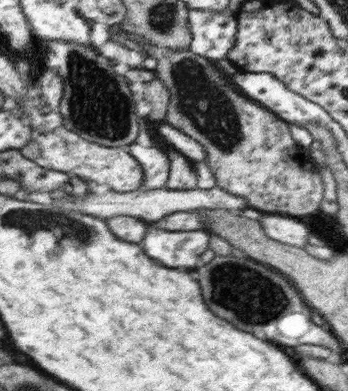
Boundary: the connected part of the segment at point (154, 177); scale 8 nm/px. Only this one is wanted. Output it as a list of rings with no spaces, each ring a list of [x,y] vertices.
[[[135,142],[123,146],[126,152],[130,152],[139,167],[143,169],[142,185],[140,191],[150,191],[164,188],[168,179],[169,159],[166,151],[157,147],[143,147]]]

